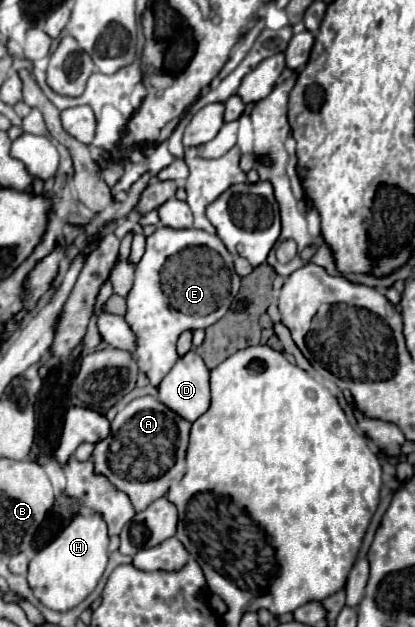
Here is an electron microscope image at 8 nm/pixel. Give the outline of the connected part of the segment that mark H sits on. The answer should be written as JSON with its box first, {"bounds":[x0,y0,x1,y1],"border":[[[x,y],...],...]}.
{"bounds":[27,513,109,611],"border":[[[97,513],[75,515],[71,525],[65,527],[51,545],[41,549],[31,559],[27,581],[33,595],[53,611],[69,611],[79,603],[83,603],[87,595],[97,587],[107,567],[107,557],[109,557],[107,545],[109,545],[109,535],[105,529],[105,521],[101,521]]]}

